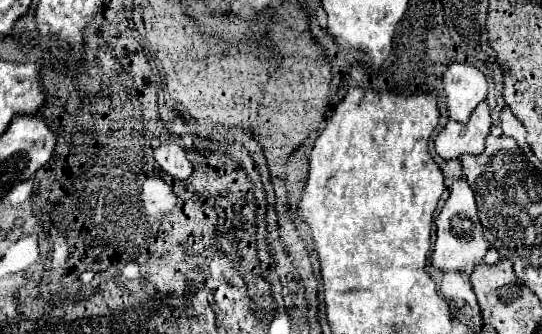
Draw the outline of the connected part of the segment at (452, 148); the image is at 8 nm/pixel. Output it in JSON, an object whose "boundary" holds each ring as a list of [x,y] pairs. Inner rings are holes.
{"boundary":[[[482,101],[470,115],[468,123],[448,121],[434,139],[434,149],[442,159],[458,159],[464,153],[480,153],[484,151],[484,139],[490,131],[490,125],[490,109]]]}

